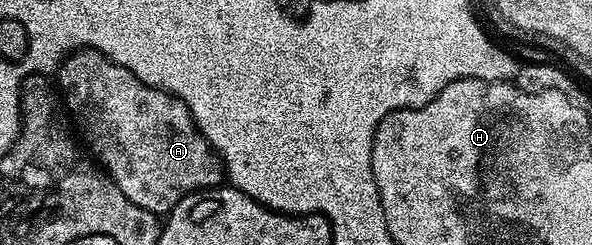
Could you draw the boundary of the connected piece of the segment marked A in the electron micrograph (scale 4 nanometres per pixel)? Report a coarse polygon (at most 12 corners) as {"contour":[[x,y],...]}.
{"contour":[[95,49],[56,85],[136,206],[169,213],[224,181],[172,93]]}

